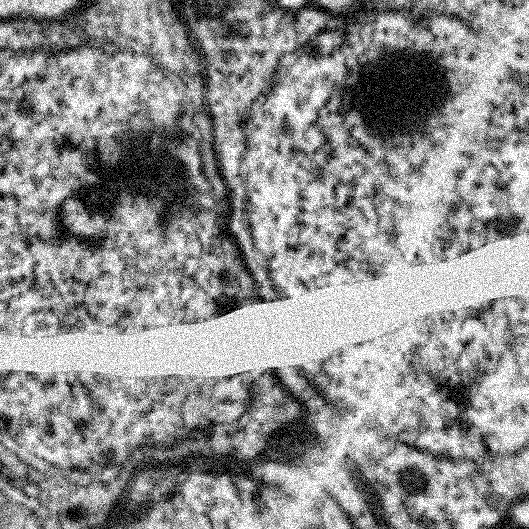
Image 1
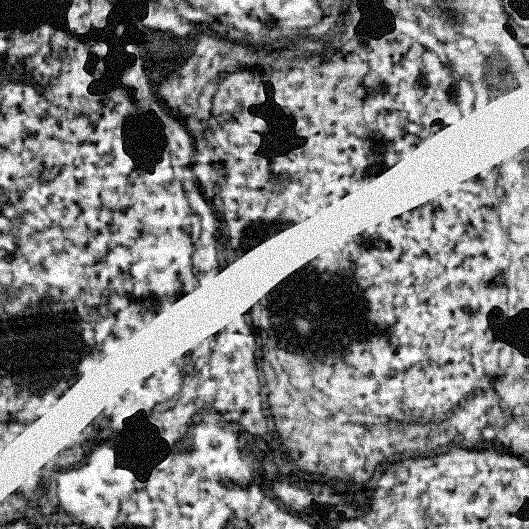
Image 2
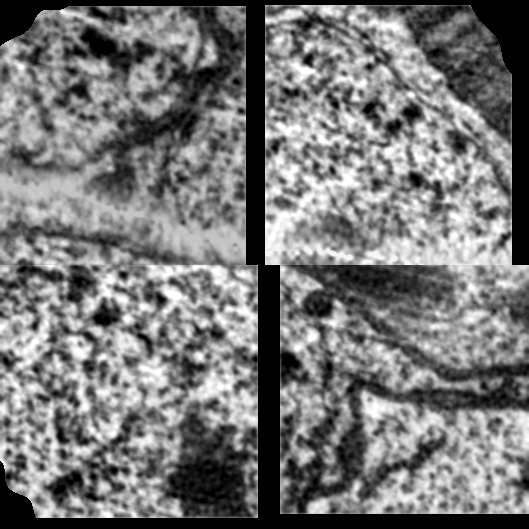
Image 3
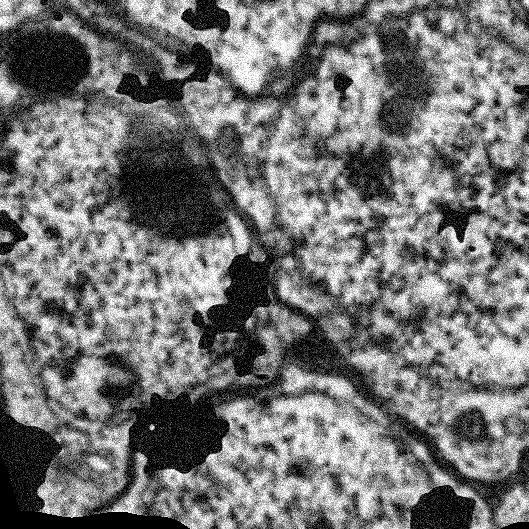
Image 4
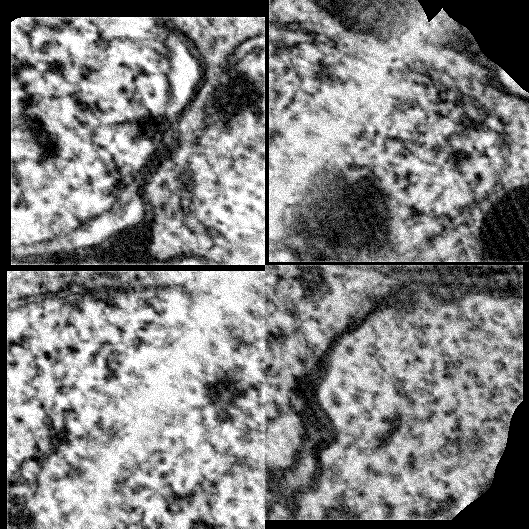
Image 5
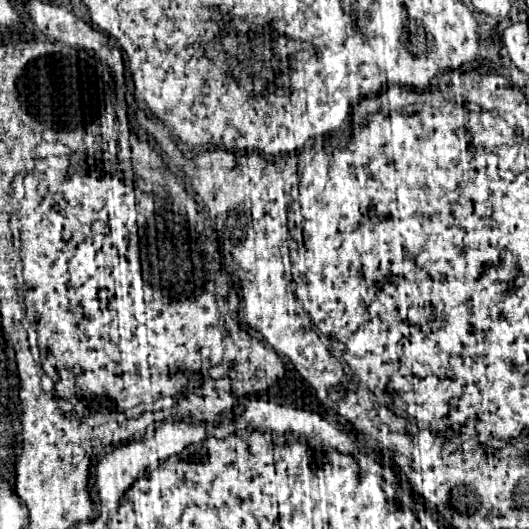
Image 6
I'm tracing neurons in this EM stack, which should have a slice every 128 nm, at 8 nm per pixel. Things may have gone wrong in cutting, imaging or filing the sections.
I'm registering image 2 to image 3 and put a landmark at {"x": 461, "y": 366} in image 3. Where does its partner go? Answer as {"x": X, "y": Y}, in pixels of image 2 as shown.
{"x": 306, "y": 434}

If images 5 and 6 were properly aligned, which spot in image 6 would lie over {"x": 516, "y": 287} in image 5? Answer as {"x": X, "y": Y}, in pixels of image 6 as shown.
{"x": 114, "y": 43}

